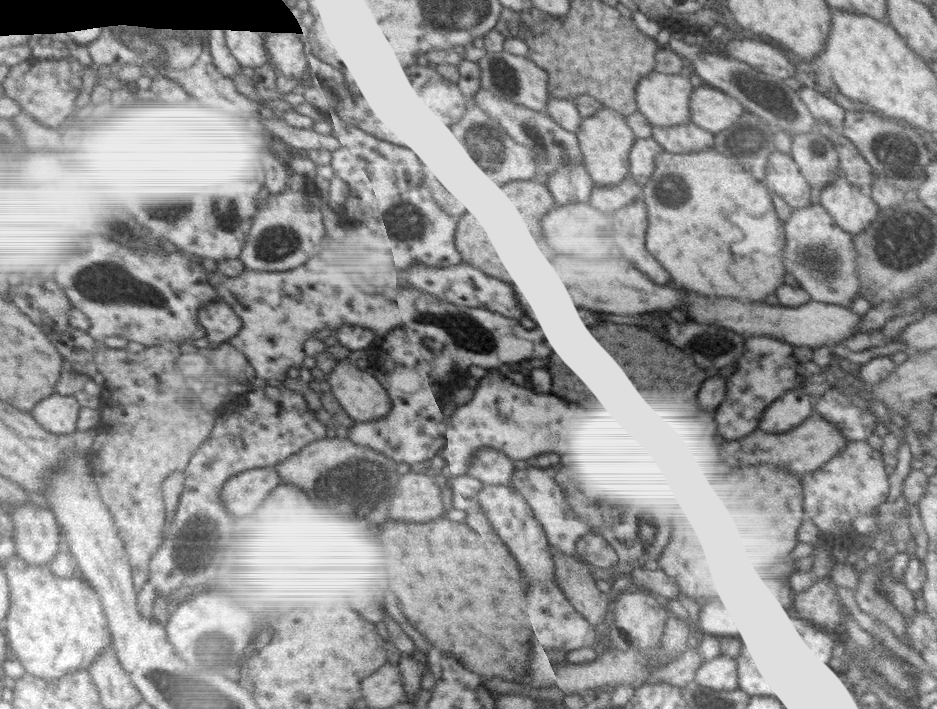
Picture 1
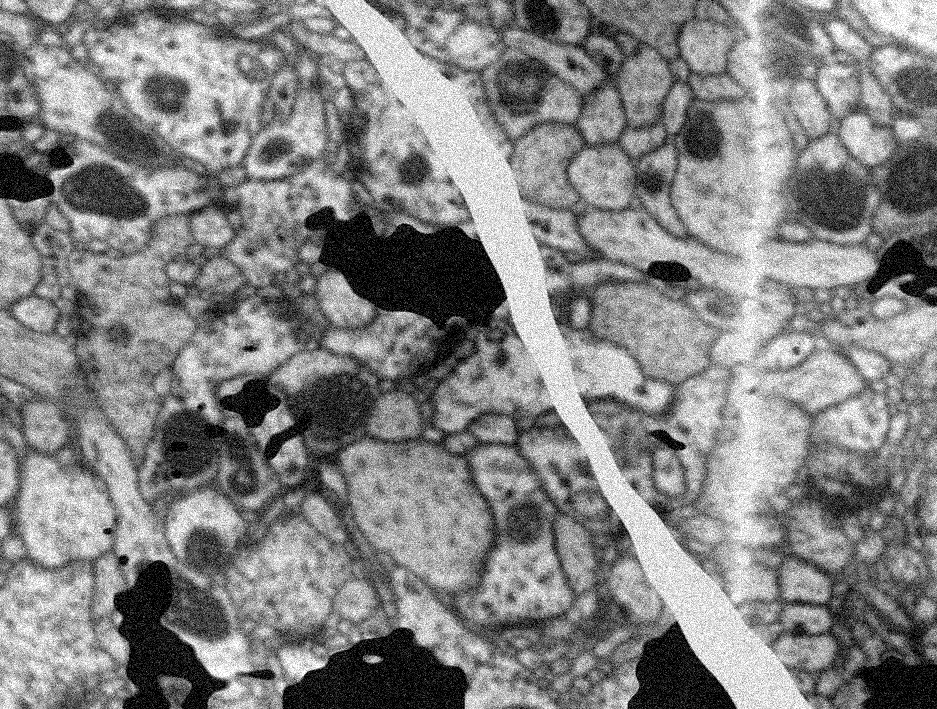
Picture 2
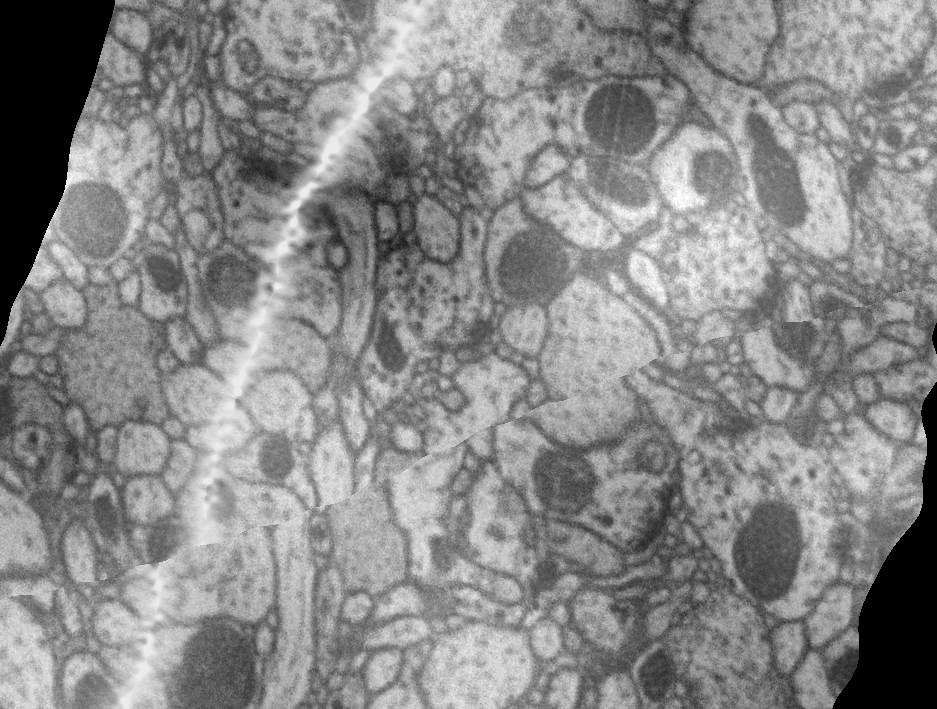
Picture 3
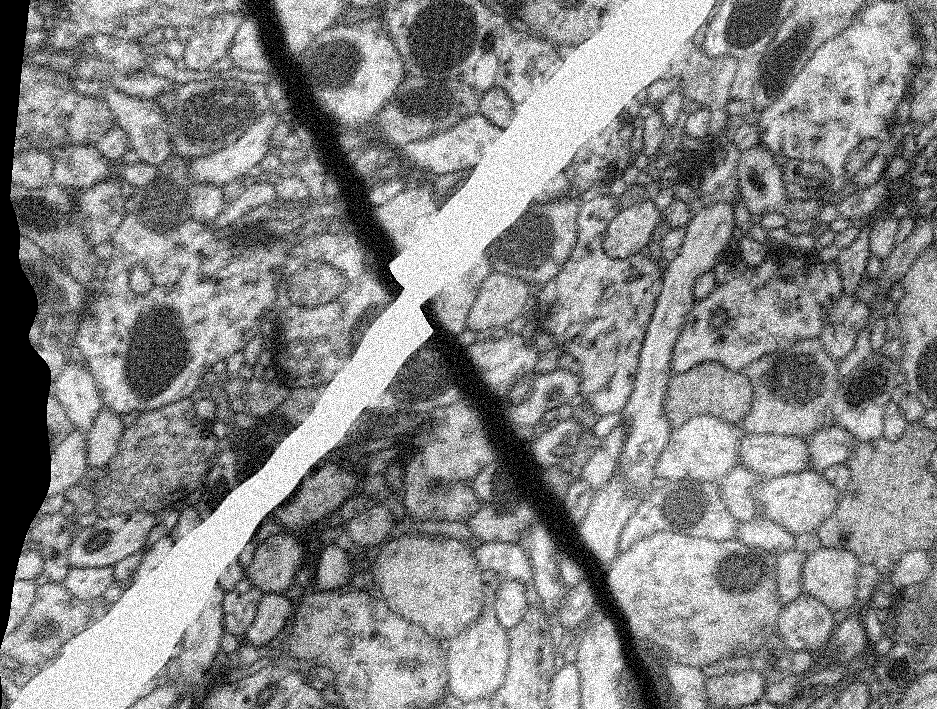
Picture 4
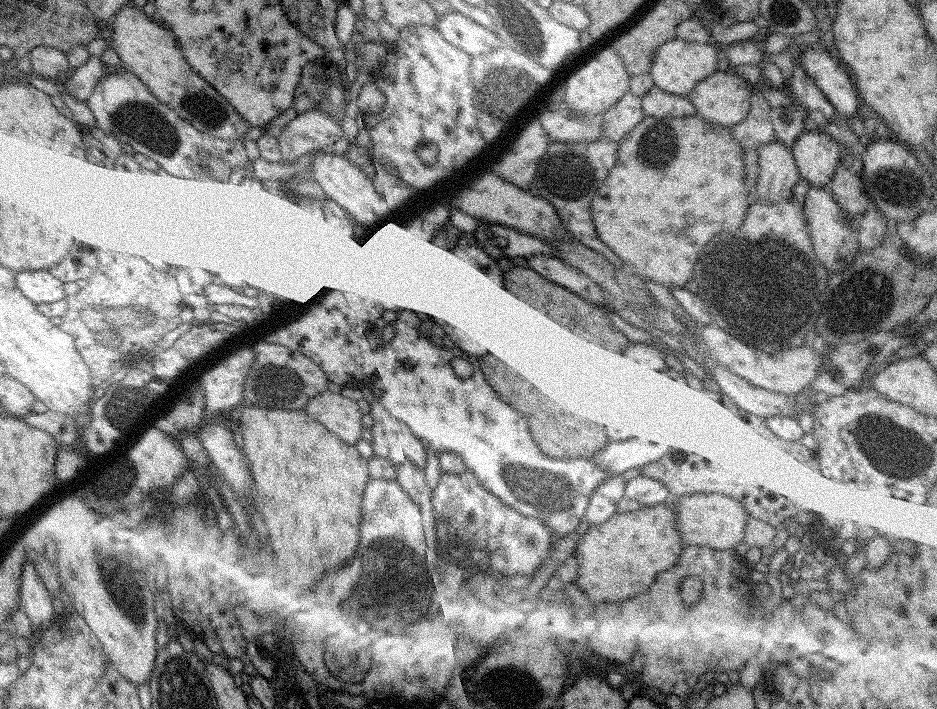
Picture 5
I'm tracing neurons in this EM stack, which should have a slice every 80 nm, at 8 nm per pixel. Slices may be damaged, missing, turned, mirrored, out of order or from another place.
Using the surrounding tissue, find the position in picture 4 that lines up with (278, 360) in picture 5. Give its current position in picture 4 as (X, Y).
(558, 238)

